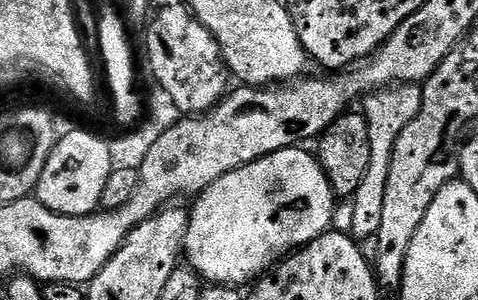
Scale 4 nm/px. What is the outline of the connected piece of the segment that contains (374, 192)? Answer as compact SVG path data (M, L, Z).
M393 84L385 89L372 91L363 99L363 102L362 113L370 132L370 168L366 168L366 176L362 180L362 185L350 200L350 206L352 206L350 233L361 244L367 243L367 238L375 239L378 228L382 228L382 208L386 205L386 182L387 177L390 176L390 156L394 156L394 144L397 142L398 136L402 136L406 124L410 124L410 120L414 120L414 116L418 116L424 103L424 92L416 84Z

